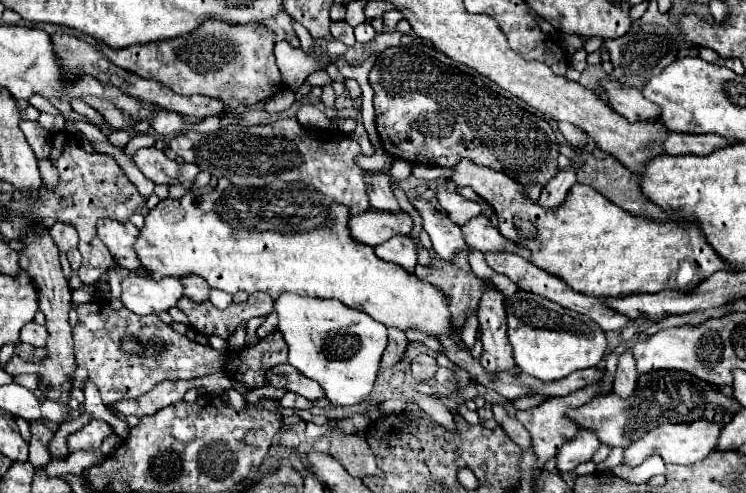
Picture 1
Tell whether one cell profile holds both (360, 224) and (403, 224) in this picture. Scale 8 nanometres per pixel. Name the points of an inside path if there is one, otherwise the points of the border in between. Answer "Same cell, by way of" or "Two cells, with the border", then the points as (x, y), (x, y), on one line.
Same cell, by way of (382, 220)

